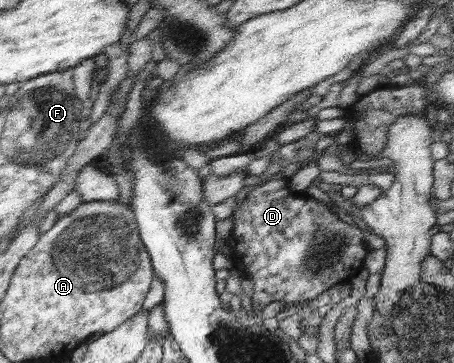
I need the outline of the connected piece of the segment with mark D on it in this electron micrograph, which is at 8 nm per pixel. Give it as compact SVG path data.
M267 180L252 190L233 213L235 221L229 237L229 247L237 252L237 257L241 259L245 269L248 269L248 276L253 280L253 313L259 313L272 301L285 301L289 306L298 301L316 302L316 298L323 297L327 289L349 283L359 270L367 269L365 259L371 253L371 241L367 241L367 233L360 224L351 225L333 216L331 209L317 199L292 193L282 180Z

